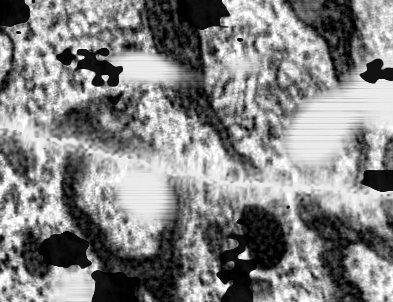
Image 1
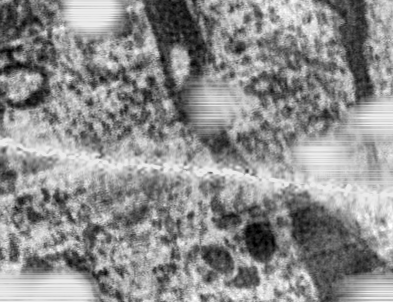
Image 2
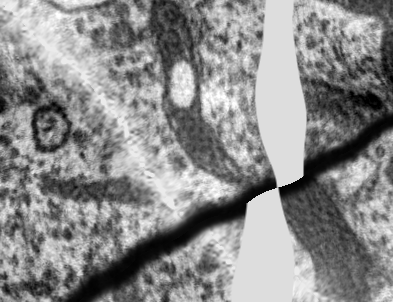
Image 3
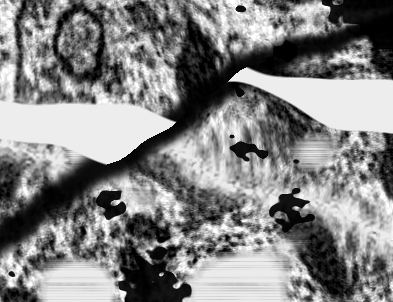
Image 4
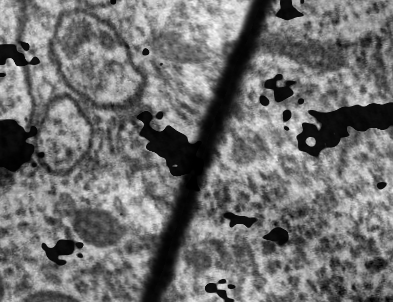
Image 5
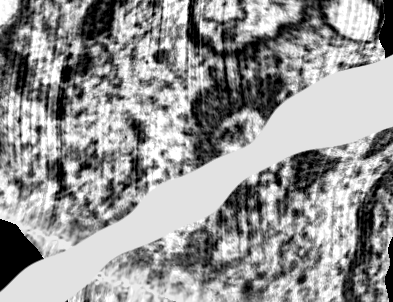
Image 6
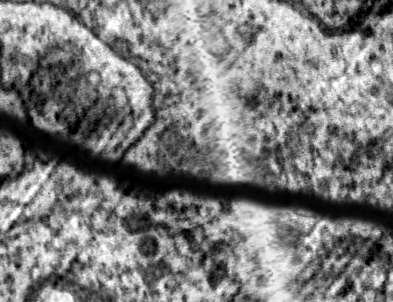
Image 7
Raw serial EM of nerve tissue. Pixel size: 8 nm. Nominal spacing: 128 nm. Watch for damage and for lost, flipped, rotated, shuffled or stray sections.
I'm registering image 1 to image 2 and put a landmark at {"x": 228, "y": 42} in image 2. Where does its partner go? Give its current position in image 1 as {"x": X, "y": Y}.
{"x": 225, "y": 41}

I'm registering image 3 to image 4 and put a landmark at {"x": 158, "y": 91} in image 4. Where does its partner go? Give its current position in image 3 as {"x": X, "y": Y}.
{"x": 144, "y": 108}

